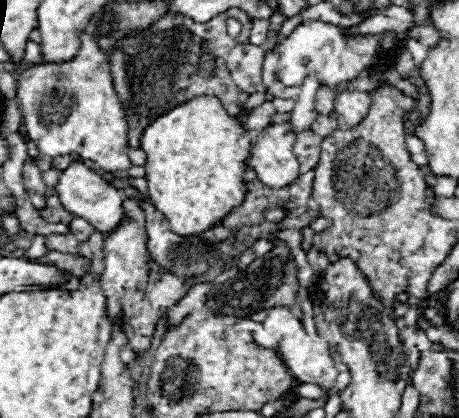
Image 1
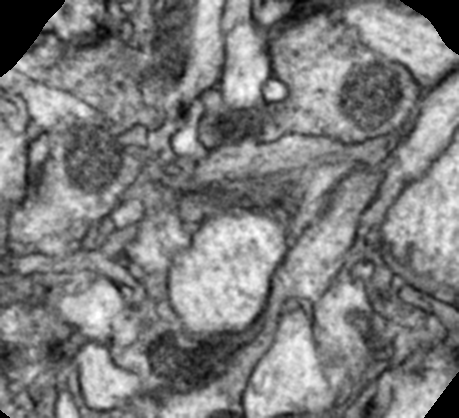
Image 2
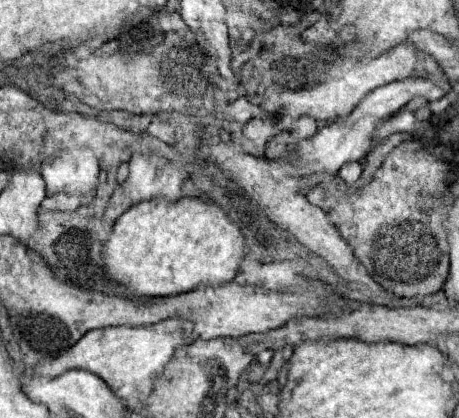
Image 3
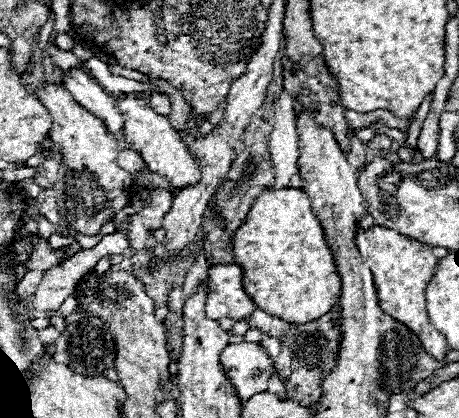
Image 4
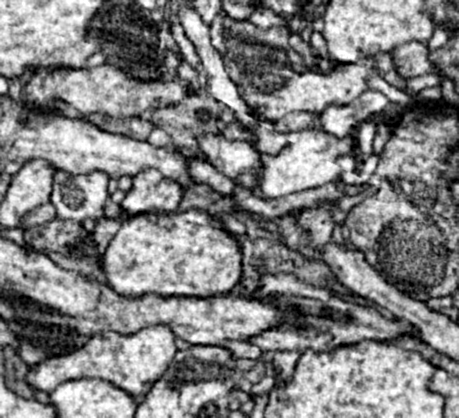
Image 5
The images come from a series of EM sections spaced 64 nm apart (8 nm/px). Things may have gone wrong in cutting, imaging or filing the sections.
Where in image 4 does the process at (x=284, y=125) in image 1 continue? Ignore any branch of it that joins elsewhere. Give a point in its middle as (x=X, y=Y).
(x=227, y=296)

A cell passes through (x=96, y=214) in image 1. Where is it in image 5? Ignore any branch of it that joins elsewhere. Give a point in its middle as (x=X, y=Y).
(x=187, y=412)

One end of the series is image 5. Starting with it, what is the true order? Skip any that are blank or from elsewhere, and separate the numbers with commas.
5, 4, 3, 2, 1

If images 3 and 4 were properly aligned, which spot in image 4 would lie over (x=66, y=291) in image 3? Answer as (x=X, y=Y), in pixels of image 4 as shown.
(x=353, y=344)

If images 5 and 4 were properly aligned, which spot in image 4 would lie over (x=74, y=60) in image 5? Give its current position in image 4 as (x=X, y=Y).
(x=128, y=408)

